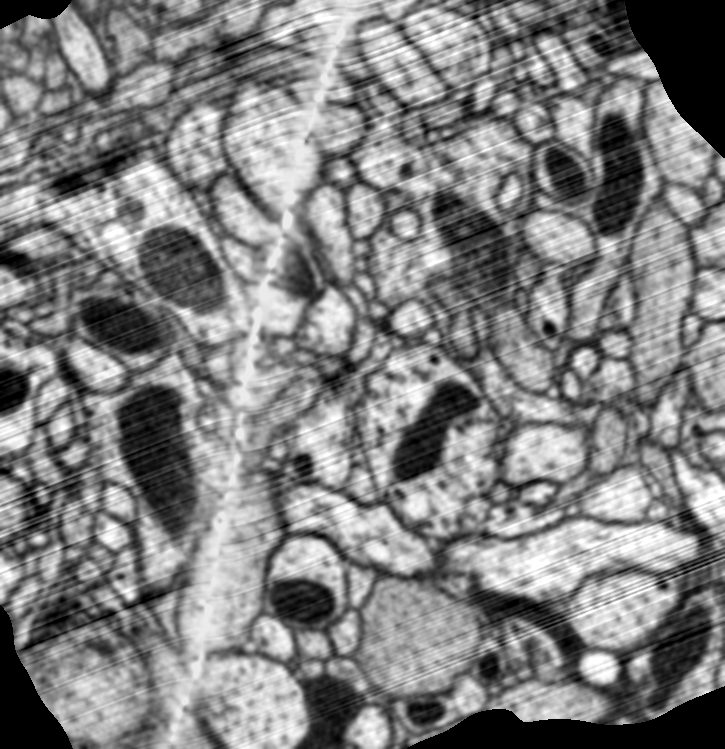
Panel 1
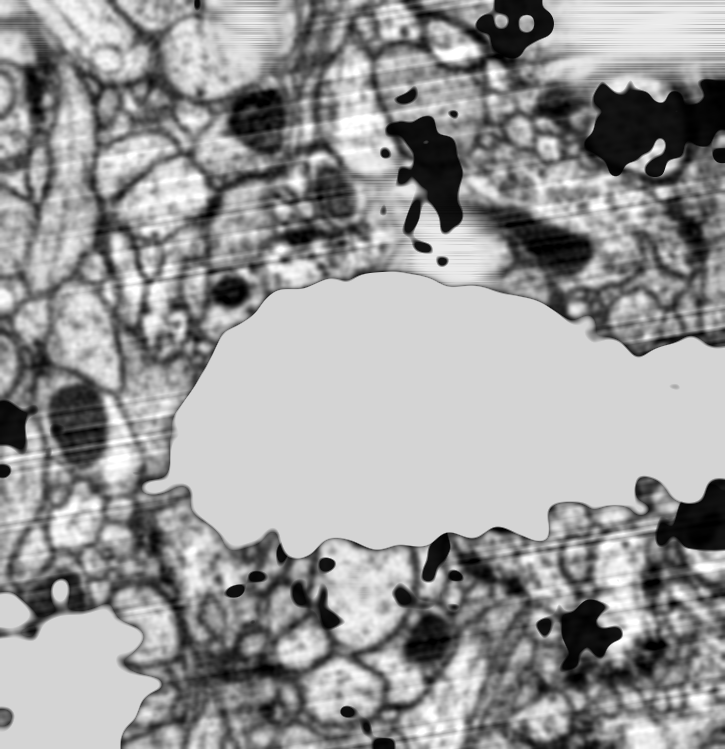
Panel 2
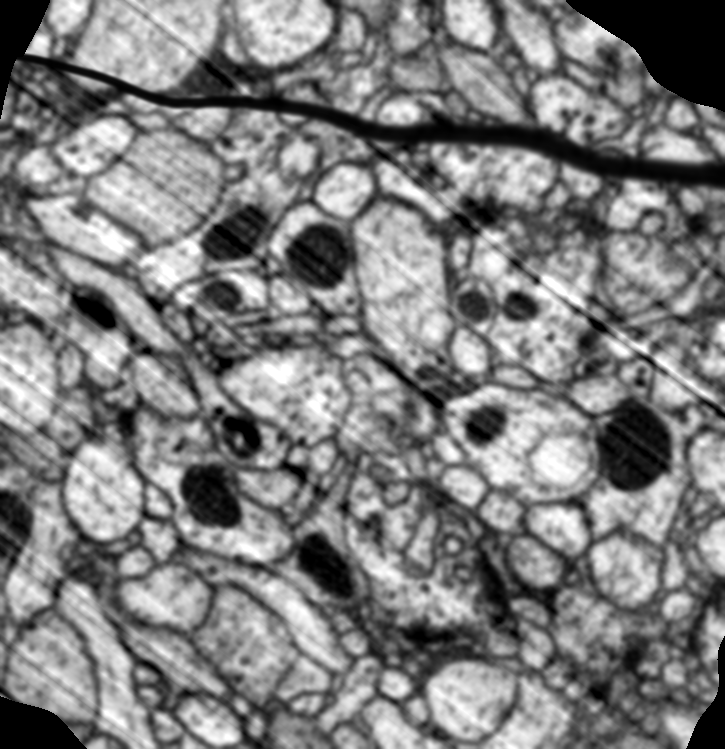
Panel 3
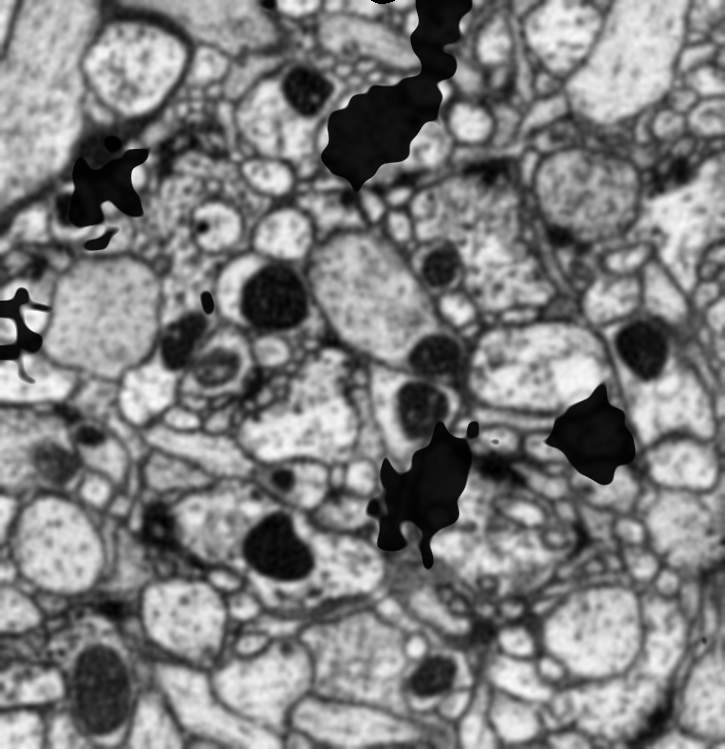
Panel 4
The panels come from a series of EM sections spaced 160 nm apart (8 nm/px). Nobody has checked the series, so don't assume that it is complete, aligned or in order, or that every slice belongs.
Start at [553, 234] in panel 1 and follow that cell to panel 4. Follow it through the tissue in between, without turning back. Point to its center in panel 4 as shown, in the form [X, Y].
[264, 688]

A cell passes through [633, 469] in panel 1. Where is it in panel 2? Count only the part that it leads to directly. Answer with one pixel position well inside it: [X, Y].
[115, 167]

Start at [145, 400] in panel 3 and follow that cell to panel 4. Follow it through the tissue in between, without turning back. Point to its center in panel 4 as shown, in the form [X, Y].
[159, 472]

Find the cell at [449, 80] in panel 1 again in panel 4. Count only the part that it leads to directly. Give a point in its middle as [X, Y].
[595, 632]

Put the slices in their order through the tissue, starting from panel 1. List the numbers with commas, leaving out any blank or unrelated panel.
1, 2, 3, 4

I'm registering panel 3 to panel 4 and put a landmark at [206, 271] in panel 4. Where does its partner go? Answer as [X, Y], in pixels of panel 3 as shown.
[270, 196]

